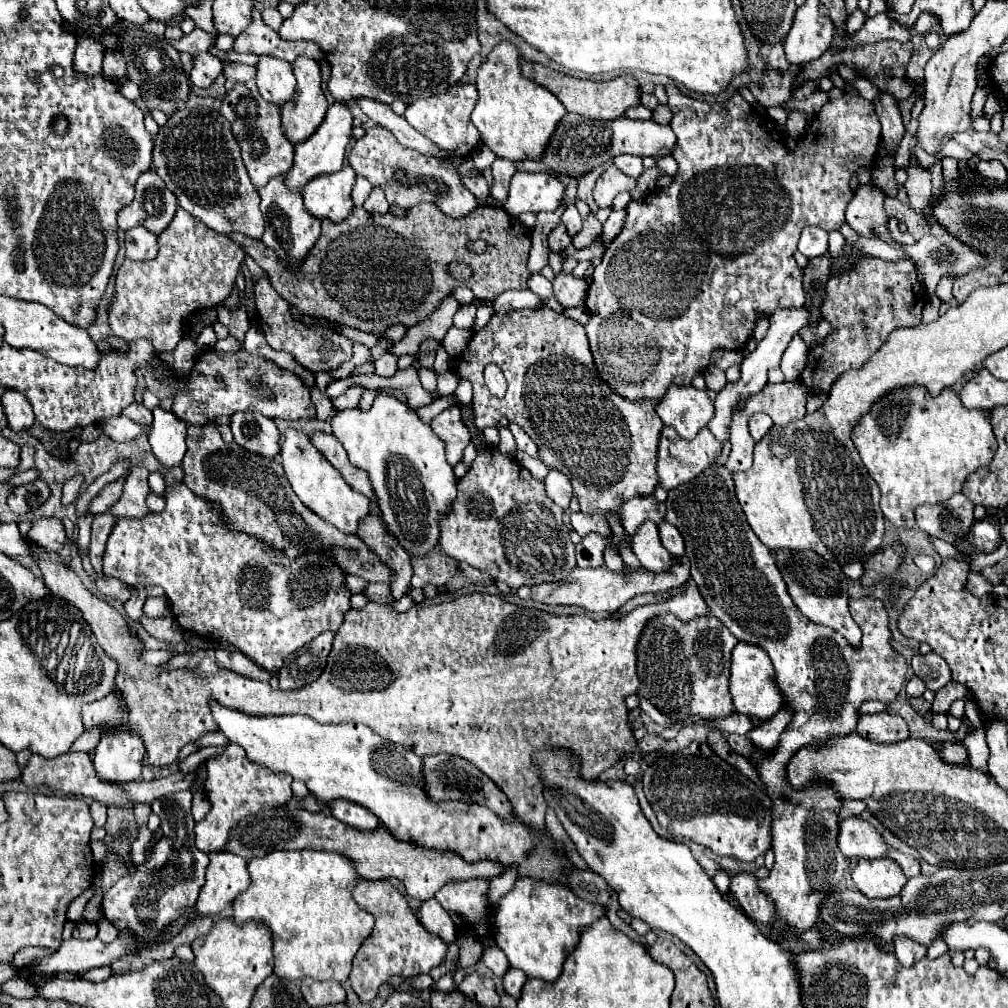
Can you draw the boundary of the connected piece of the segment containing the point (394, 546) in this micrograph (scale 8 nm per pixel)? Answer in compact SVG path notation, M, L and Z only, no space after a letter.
M377 512L367 514L367 518L359 522L357 536L367 546L371 546L371 550L375 550L387 566L391 566L397 572L397 578L389 586L391 586L391 594L399 600L409 590L411 576L413 576L409 554L403 550L403 546L399 546L399 542L395 542L395 538L391 538L391 534L387 534L387 530L383 530L383 522L379 522Z

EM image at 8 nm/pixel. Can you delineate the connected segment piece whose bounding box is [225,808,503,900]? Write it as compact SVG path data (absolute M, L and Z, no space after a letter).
M273 808L273 810L257 812L233 828L231 840L225 846L225 850L245 860L269 854L269 850L303 850L303 848L329 850L351 858L361 878L371 878L371 880L399 878L405 884L407 894L417 900L433 898L435 892L449 882L465 882L469 878L489 880L503 874L503 866L499 866L499 862L491 862L491 860L467 862L465 858L459 858L455 850L431 850L415 842L403 842L403 840L397 840L391 834L391 830L387 830L387 826L383 824L379 824L375 830L355 830L339 822L331 814L325 814L325 812L311 814L307 810Z

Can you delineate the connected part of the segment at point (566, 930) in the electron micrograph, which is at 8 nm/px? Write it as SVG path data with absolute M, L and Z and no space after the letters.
M521 876L517 878L515 888L501 896L495 914L491 914L493 938L513 968L523 970L529 978L553 982L561 974L565 958L575 948L579 930L603 914L605 910L601 906L581 898L577 898L575 904L575 894L563 884L549 884L545 880Z

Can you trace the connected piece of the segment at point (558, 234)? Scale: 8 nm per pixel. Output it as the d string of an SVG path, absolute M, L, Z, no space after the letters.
M559 224L557 228L553 228L549 232L549 248L555 252L561 252L563 248L567 248L571 244L571 236L567 234L565 224Z

